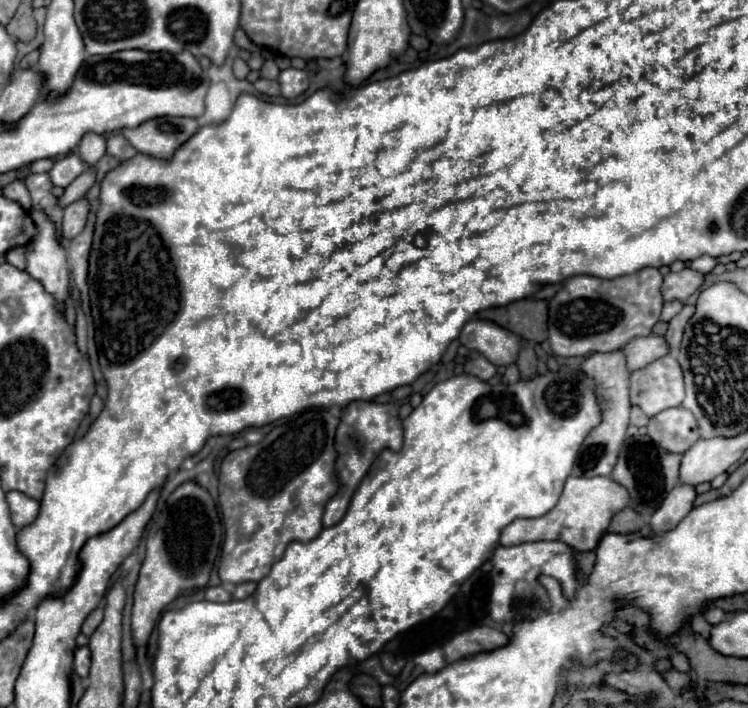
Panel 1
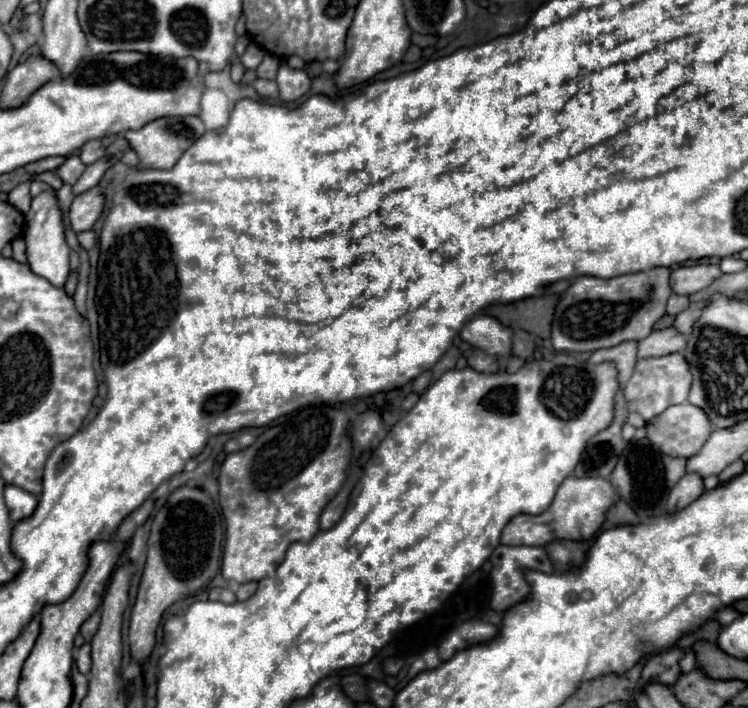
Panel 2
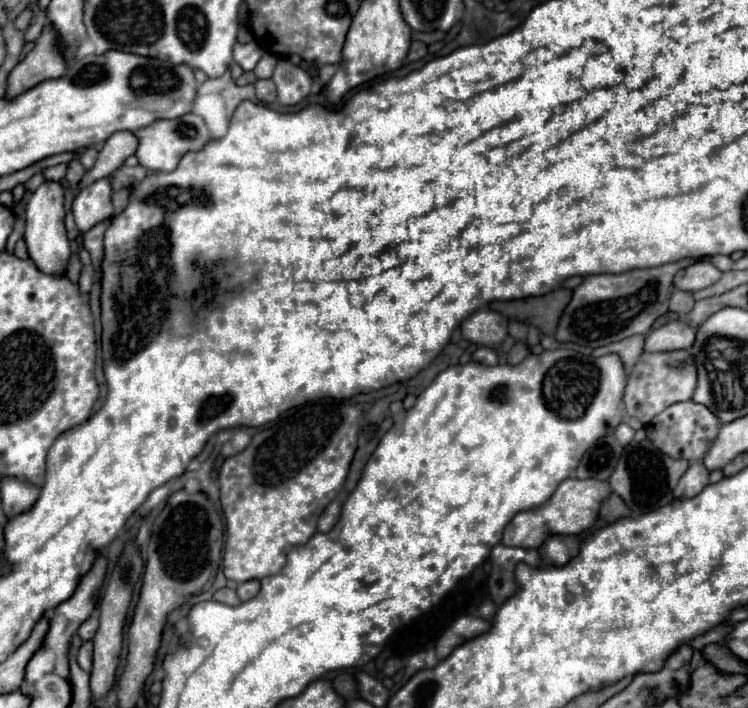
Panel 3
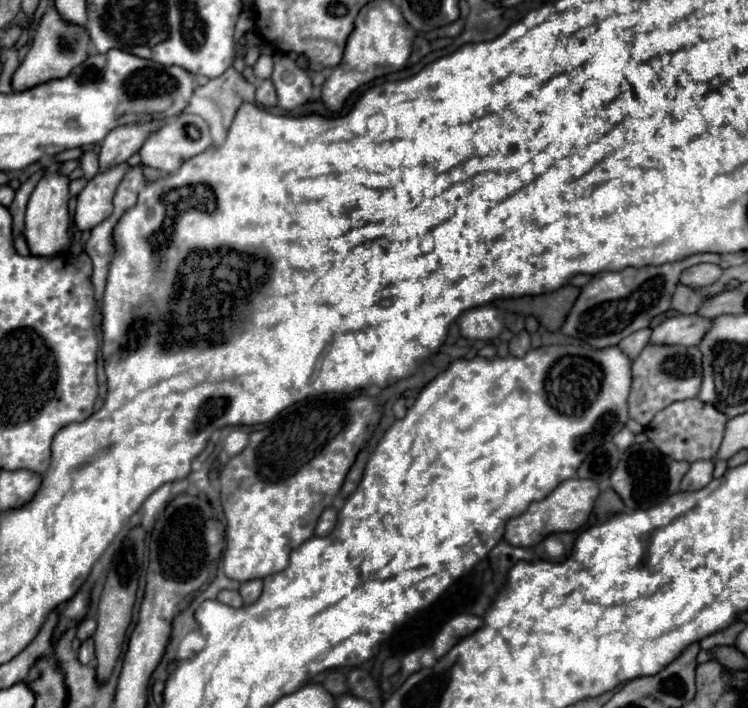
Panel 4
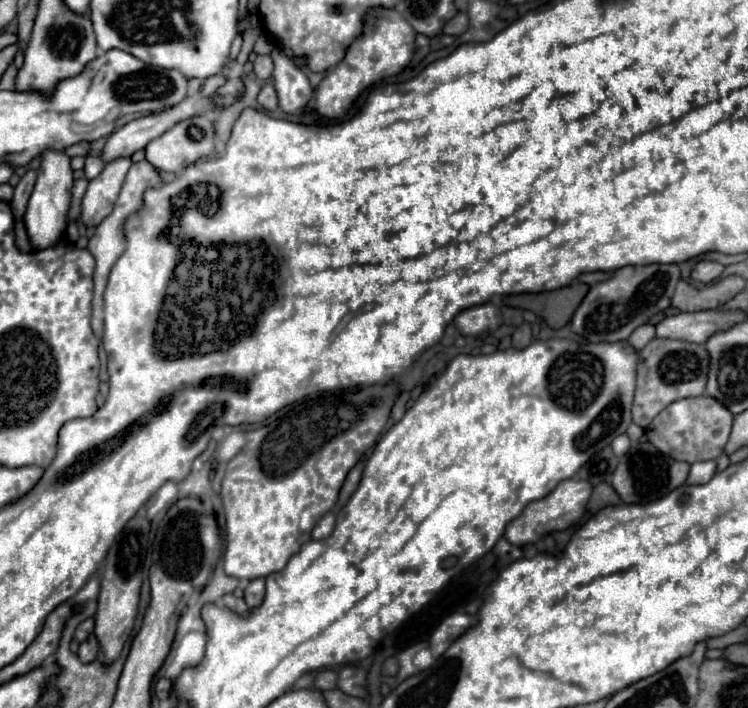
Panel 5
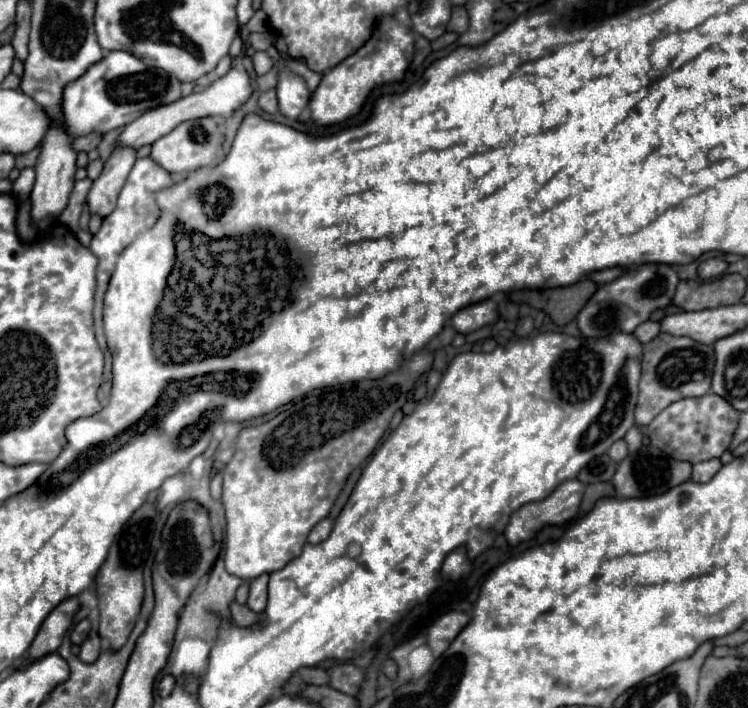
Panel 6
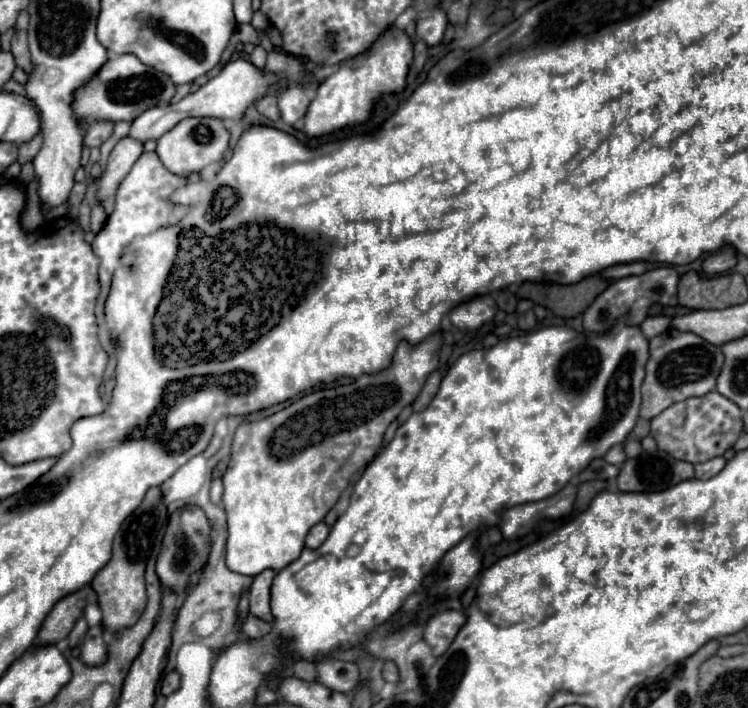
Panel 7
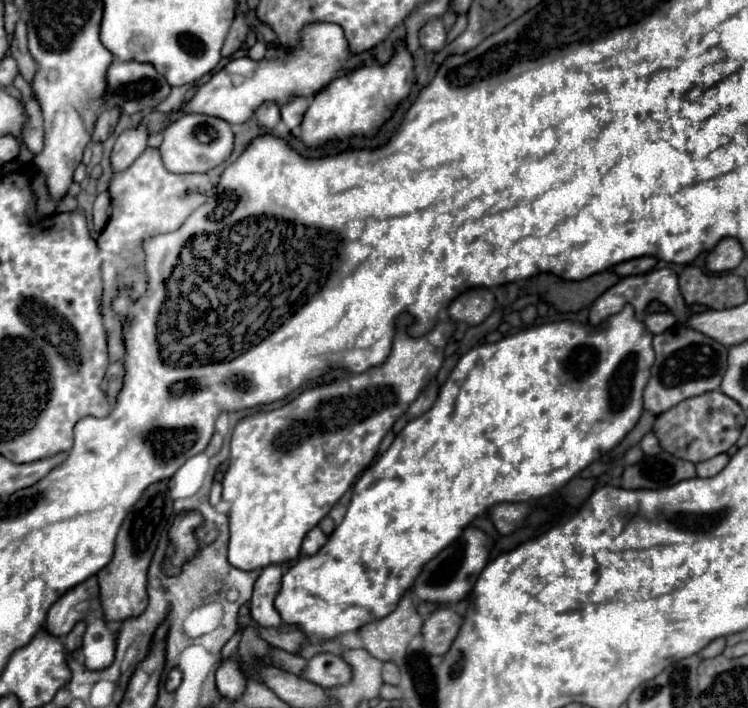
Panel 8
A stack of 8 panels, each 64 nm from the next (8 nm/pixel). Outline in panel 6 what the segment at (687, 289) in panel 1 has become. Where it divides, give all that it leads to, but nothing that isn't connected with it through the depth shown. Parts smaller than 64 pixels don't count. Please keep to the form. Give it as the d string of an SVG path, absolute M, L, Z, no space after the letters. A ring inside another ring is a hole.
M708 258L708 260L700 262L698 274L700 274L702 280L710 280L710 278L722 276L722 272L726 272L726 268L728 268L726 260L722 260L722 258Z

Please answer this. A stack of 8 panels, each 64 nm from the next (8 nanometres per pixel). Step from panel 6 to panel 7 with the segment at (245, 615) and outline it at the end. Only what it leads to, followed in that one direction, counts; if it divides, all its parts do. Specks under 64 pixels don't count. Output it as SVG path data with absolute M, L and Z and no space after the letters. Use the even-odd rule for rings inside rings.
M248 616L248 620L244 622L244 628L242 628L242 634L246 634L248 638L262 638L270 632L272 632L272 624L268 624L256 616Z

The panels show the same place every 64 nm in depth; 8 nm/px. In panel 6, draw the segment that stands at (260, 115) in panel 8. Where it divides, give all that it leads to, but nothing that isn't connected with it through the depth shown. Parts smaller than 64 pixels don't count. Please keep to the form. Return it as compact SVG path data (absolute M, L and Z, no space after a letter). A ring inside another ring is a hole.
M268 90L262 92L258 98L258 106L266 112L266 114L276 114L278 112L278 100L276 100L276 90Z

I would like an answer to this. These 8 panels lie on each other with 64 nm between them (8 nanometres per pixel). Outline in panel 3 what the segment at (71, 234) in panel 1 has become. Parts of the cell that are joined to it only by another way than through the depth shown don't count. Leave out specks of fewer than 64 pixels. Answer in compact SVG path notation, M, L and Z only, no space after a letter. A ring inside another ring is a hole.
M100 178L76 194L72 204L72 214L80 232L88 232L98 222L114 216L110 196L112 196L110 178Z

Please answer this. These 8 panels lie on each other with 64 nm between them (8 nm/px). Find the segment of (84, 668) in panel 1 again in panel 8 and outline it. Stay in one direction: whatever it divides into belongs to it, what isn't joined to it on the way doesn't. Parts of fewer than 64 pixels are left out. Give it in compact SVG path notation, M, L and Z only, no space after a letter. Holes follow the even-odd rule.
M104 618L88 622L82 642L84 666L88 670L104 670L112 664L116 652L116 636L118 630L110 628L110 624Z

